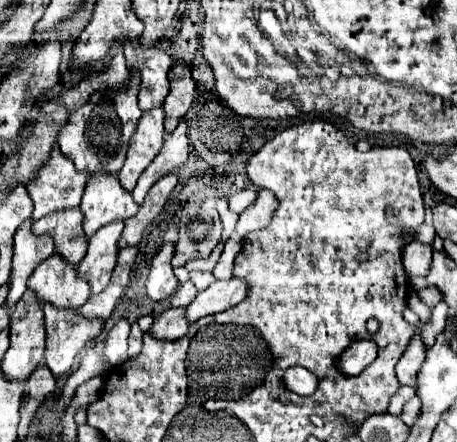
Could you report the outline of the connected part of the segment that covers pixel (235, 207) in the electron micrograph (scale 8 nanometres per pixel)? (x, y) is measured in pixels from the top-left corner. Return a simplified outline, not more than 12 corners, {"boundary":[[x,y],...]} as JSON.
{"boundary":[[240,190],[230,196],[230,210],[242,214],[256,202],[258,190]]}

